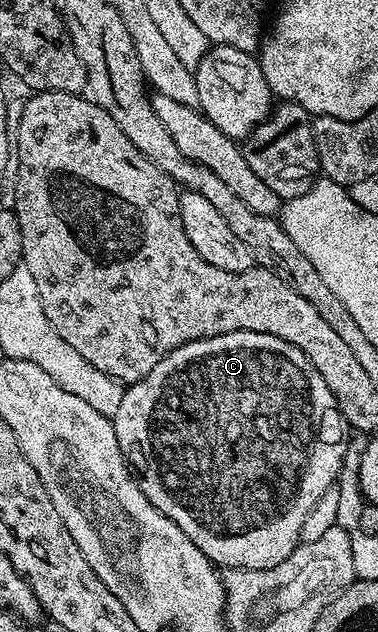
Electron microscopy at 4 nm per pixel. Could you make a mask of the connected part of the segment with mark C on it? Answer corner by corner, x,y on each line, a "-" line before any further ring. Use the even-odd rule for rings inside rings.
236,331
226,335
216,335
210,339
191,341
179,349
175,349
147,377
138,383
131,383
125,387
123,401
119,401
119,413
112,415
113,428
119,441
119,448
125,455
125,462
129,464
137,484
142,493
183,533
195,546
205,554
209,562
221,569
271,569
271,565
279,565
292,553
298,545
303,529
303,521
315,509
319,497
327,493
327,489
334,486
341,474
341,464
345,462
347,438
347,424
337,408
335,397
331,389
327,389
327,381
319,377
317,370
311,365
295,345
283,341
279,337
271,337
267,333
251,333
250,331

